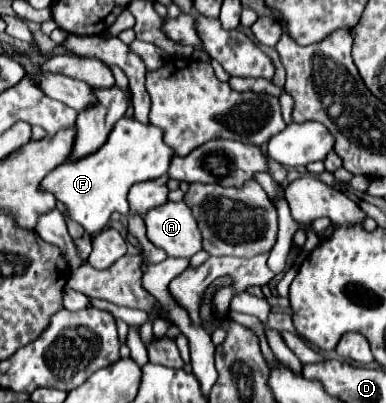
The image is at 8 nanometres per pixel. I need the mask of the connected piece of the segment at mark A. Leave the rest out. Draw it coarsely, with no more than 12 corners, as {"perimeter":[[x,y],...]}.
{"perimeter":[[185,202],[145,218],[147,238],[171,258],[203,248]]}

